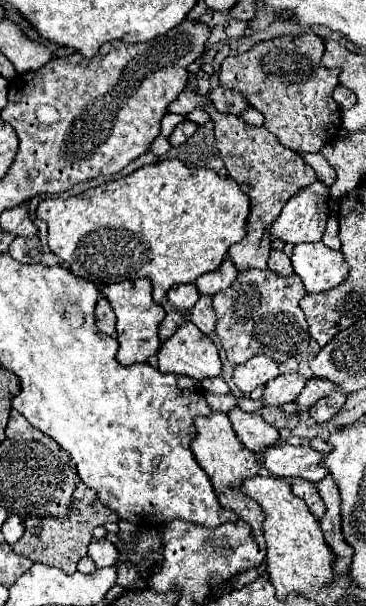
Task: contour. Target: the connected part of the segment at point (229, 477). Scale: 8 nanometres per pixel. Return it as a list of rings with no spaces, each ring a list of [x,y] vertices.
[[[213,412],[211,416],[199,416],[195,418],[195,428],[197,428],[197,438],[193,440],[191,444],[191,450],[199,462],[199,466],[205,470],[205,474],[209,476],[209,480],[213,482],[213,490],[219,498],[219,502],[225,506],[225,508],[231,508],[239,514],[241,520],[245,520],[251,530],[253,530],[253,536],[261,536],[263,534],[263,510],[257,506],[257,502],[249,496],[245,496],[241,492],[241,484],[245,478],[251,478],[251,476],[257,476],[261,464],[257,460],[257,456],[247,450],[245,446],[241,446],[241,440],[237,438],[233,426],[231,426],[231,420],[227,414],[223,412]]]

